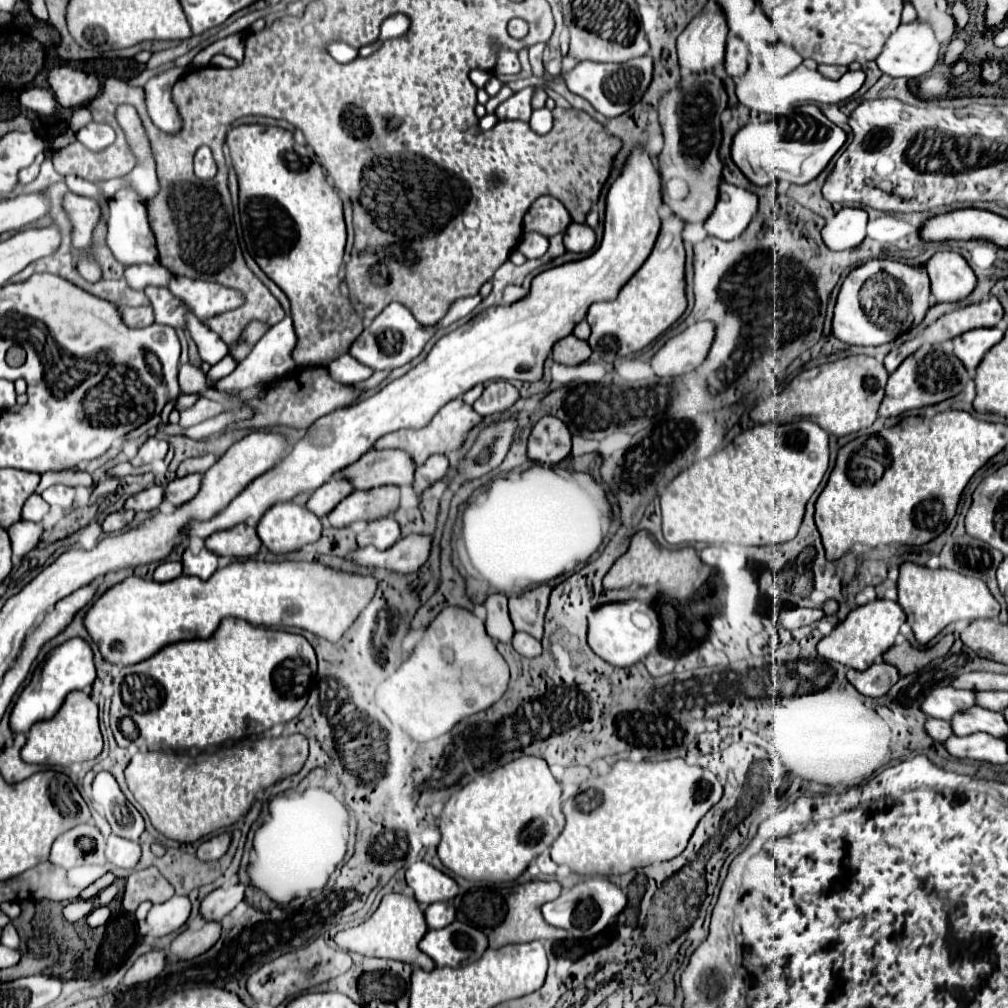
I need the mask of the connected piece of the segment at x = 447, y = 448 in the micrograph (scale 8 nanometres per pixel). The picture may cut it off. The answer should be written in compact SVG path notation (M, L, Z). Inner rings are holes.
M454 398L452 402L448 402L446 406L442 406L438 410L438 414L432 418L432 422L420 430L398 430L398 432L390 432L382 438L378 438L378 442L374 442L372 448L376 450L384 450L384 448L396 448L396 450L406 450L406 454L410 454L410 458L414 458L416 466L422 466L422 462L426 462L426 458L434 456L434 454L448 454L458 450L464 440L466 434L482 422L482 416L470 406L466 404L462 398Z

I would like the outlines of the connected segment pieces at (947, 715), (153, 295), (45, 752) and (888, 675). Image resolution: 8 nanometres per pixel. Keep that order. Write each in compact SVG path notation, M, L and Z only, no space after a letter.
M942 686L932 690L924 702L922 712L926 712L932 718L950 720L954 714L968 710L976 706L976 692L972 690L958 690L954 686Z
M148 286L144 288L144 294L150 298L154 308L154 322L156 324L168 324L172 328L186 328L184 322L184 308L176 296L170 294L168 288L156 288Z
M70 692L58 710L58 714L50 720L42 720L30 728L28 740L22 748L22 760L28 764L44 764L44 766L70 766L72 762L94 760L102 752L102 734L98 728L98 704L86 692Z
M886 662L872 664L868 670L848 670L846 672L848 682L864 696L884 696L896 682L898 682L898 670Z

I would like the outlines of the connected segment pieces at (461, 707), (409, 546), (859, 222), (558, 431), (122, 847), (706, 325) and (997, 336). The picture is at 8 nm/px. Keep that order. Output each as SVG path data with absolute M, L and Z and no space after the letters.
M444 608L410 658L380 684L376 704L416 742L440 738L462 718L490 708L508 688L508 664L484 630L484 622L464 608Z
M410 534L400 538L394 546L378 550L374 546L360 548L350 554L350 558L360 566L380 566L396 572L416 572L430 554L432 534Z
M842 208L826 222L822 238L830 250L856 248L866 236L868 214L862 208Z
M542 416L528 438L528 456L538 464L558 464L570 454L570 430L556 416Z
M110 834L106 840L106 858L118 868L136 868L136 864L140 862L140 854L142 850L136 842L118 838L114 834Z
M702 320L672 336L650 360L656 376L680 376L696 370L708 356L714 342L714 322Z
M1000 328L986 330L970 330L958 338L954 338L954 354L964 362L968 370L976 370L984 354L1002 340L1004 332Z

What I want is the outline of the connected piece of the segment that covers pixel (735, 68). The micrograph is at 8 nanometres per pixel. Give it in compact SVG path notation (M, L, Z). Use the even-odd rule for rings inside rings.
M732 36L726 44L726 72L738 80L748 70L748 46L742 38Z

